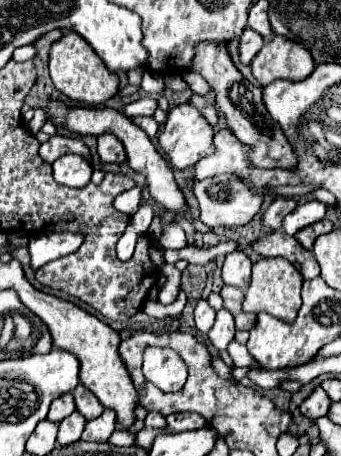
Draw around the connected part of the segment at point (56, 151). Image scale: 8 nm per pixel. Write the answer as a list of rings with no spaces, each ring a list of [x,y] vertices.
[[[55,135],[51,137],[47,143],[41,145],[39,149],[39,155],[45,163],[53,163],[57,161],[59,157],[67,155],[67,153],[77,153],[81,157],[85,157],[85,161],[91,163],[91,153],[89,153],[89,147],[81,141],[81,139],[69,139],[69,137],[63,137],[63,135]]]

